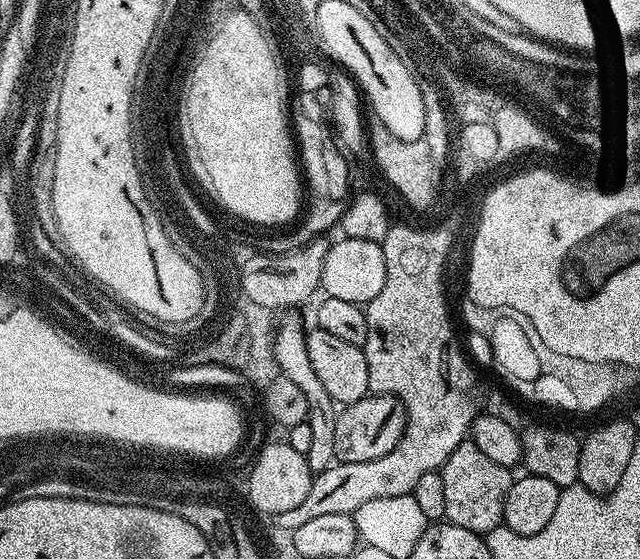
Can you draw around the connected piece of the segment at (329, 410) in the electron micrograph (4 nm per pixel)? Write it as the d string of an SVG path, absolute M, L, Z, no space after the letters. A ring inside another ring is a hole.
M286 320L283 324L281 321L273 333L274 358L281 375L287 380L296 382L296 386L300 386L300 390L303 391L304 398L308 398L310 409L306 415L306 424L312 426L312 442L304 455L311 473L318 474L318 472L325 473L336 460L336 422L339 409L328 394L328 390L324 390L320 378L316 378L316 370L312 370L312 361L308 360L306 333L307 329L300 328L294 320Z

